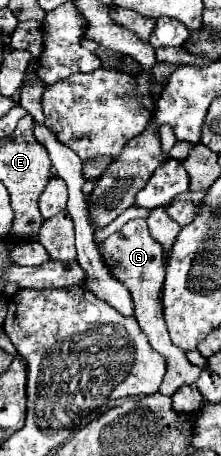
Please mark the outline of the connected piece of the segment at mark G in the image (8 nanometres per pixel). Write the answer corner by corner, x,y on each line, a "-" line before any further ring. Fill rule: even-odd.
132,219
132,221
128,221
116,233
112,233
104,241
100,241
98,247
100,247
102,261
104,263
112,263
112,271
116,271
114,279
124,283
128,287
128,291
132,293
134,307
136,307
136,319
138,319
140,329
148,335
148,343
152,345
154,351
158,351
160,355
164,355
164,359
168,359
168,371
166,371
164,381
160,385
160,393
170,397
184,383
196,383
196,379
198,379
202,369
192,365
186,359
186,355
184,355
184,351
180,347
172,345
172,341
168,337
168,331
166,331
164,313
162,313
162,307
160,307
160,289
164,287
162,247
150,237
146,219

